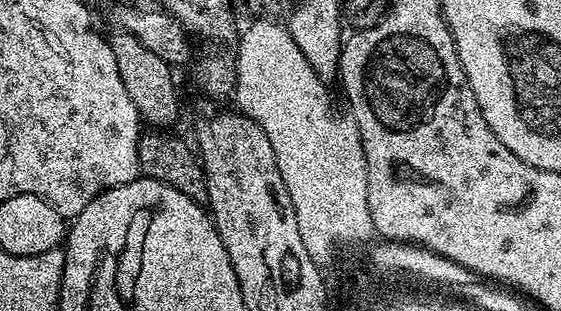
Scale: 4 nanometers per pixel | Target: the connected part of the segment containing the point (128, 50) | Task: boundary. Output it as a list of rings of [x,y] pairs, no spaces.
[[[117,29],[116,35],[108,38],[108,46],[114,52],[114,64],[118,64],[118,76],[122,76],[122,84],[126,88],[126,96],[130,96],[130,100],[134,104],[136,113],[149,127],[152,128],[172,128],[172,125],[180,118],[180,98],[176,95],[176,82],[172,79],[173,67],[166,60],[162,60],[162,56],[158,56],[155,52],[150,52],[150,48],[146,48],[146,44],[142,44],[142,40],[138,40],[136,36],[125,30]]]

